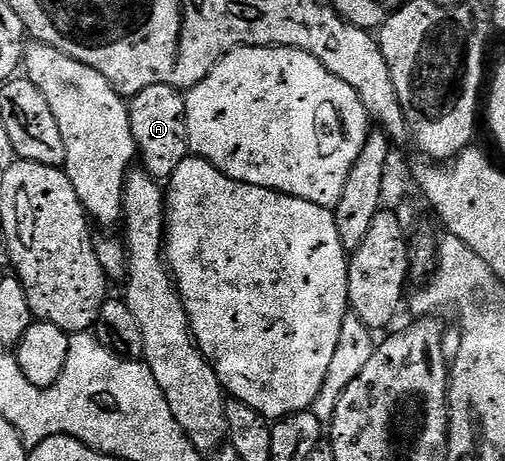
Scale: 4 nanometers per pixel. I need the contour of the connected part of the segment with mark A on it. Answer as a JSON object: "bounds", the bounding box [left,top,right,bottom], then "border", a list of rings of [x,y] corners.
{"bounds":[128,84,190,180],"border":[[[151,84],[151,88],[132,95],[128,108],[131,136],[137,145],[140,165],[154,178],[168,180],[175,168],[190,157],[185,94],[167,84]]]}

